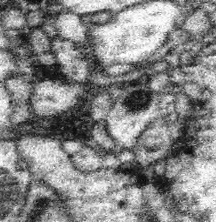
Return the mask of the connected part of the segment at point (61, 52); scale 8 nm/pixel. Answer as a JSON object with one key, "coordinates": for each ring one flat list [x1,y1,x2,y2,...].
{"coordinates":[[54,37,51,47,54,51,53,63,58,65,58,71,66,76,68,81,82,85,90,83,90,63,84,58,83,53,76,49,74,43]]}

